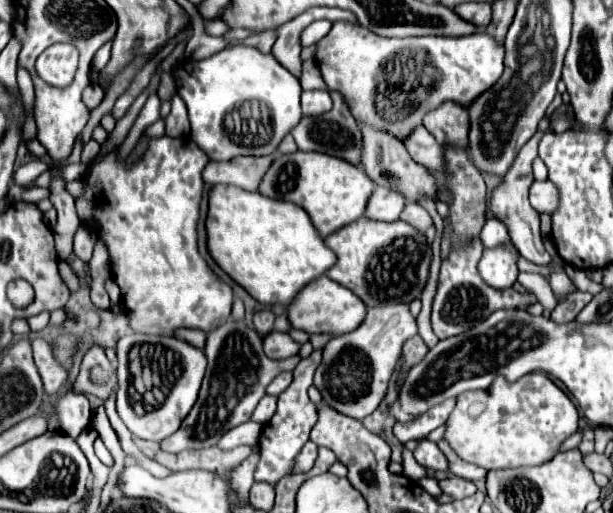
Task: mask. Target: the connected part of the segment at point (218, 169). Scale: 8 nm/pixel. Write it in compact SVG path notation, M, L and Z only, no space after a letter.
M237 156L229 162L209 162L203 170L203 180L205 184L233 184L243 190L257 190L261 176L265 176L271 156Z

